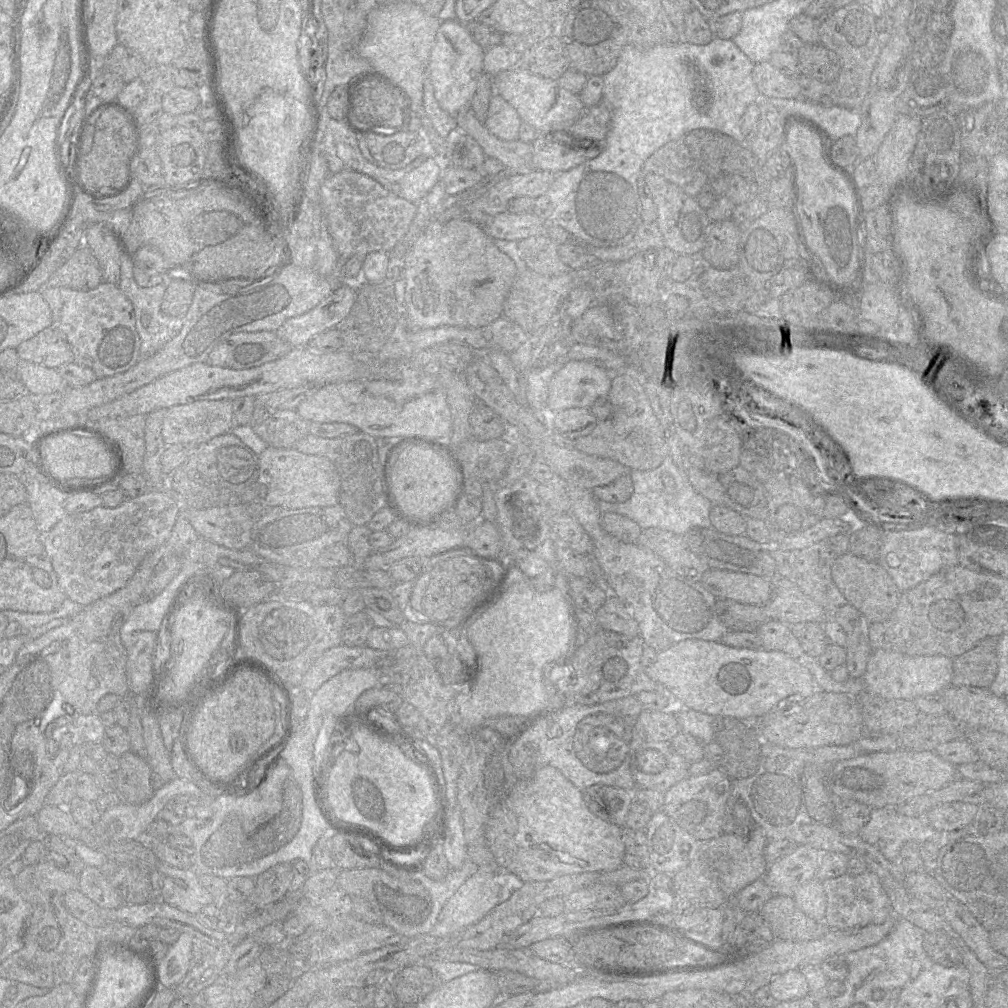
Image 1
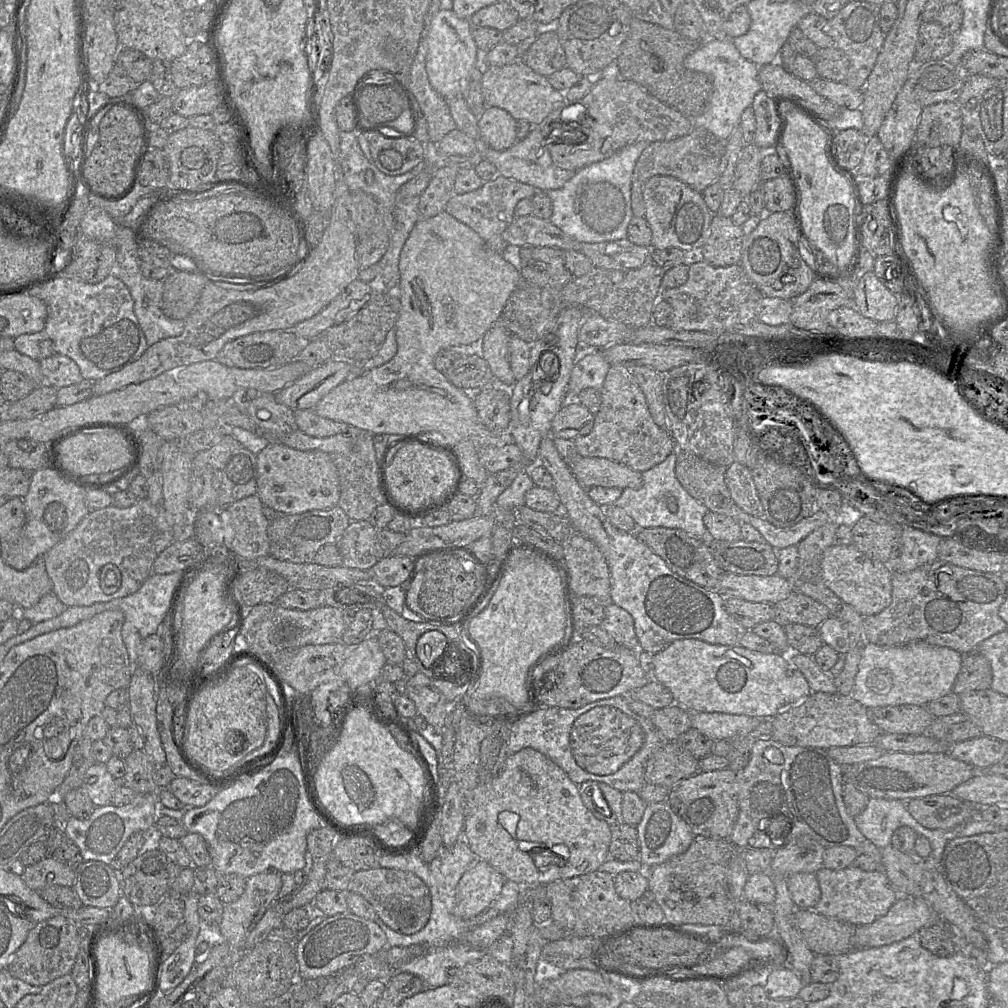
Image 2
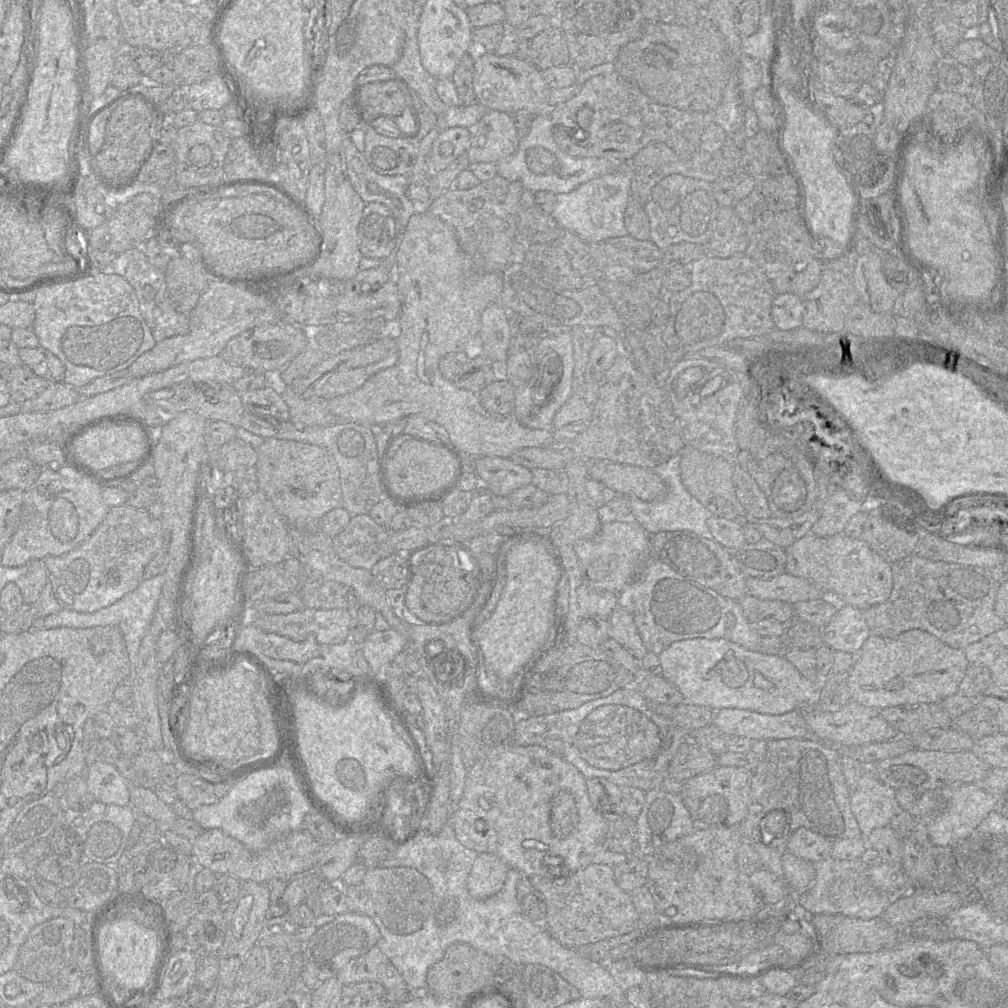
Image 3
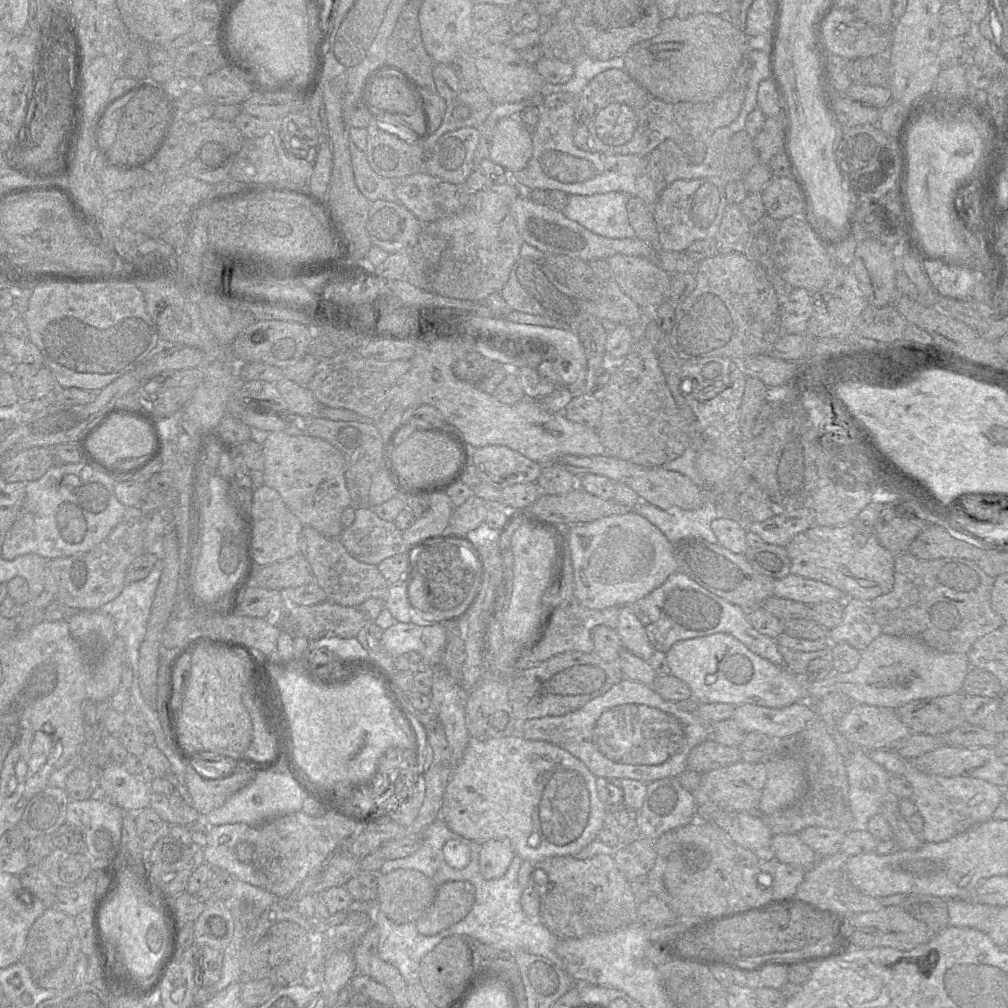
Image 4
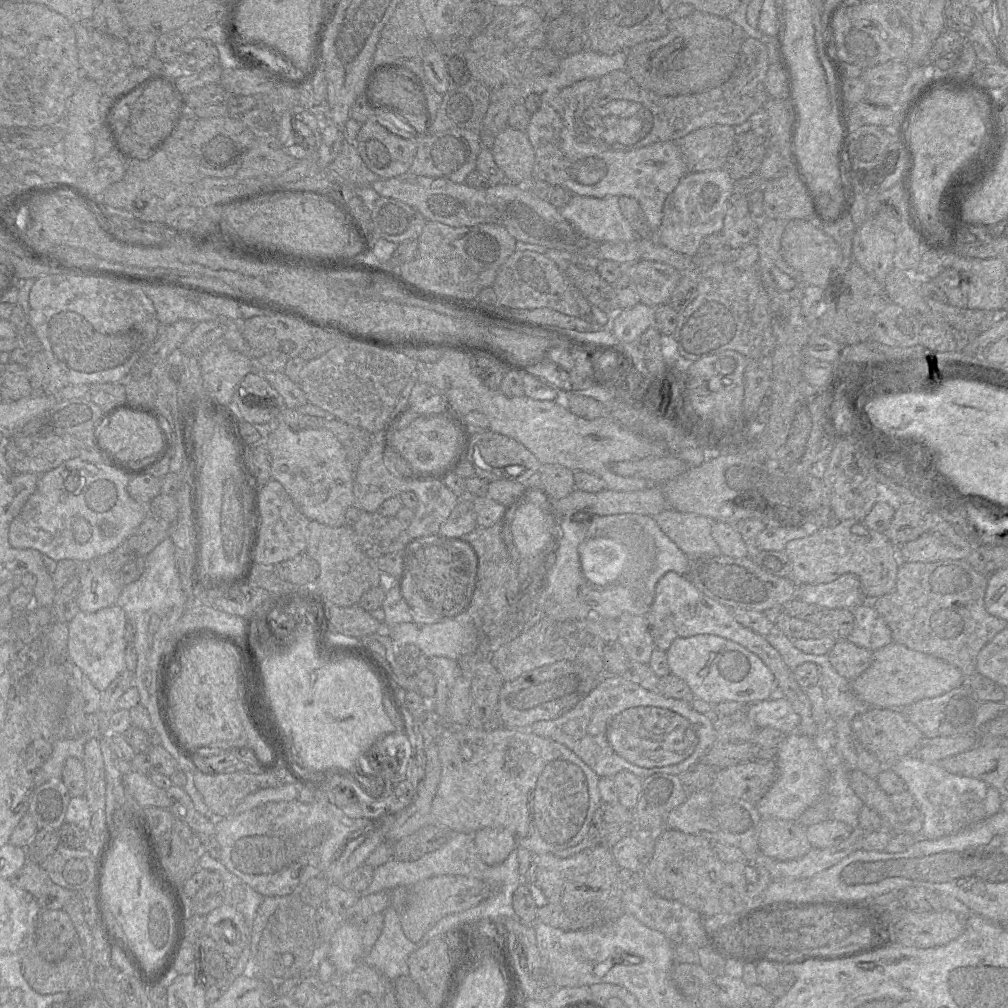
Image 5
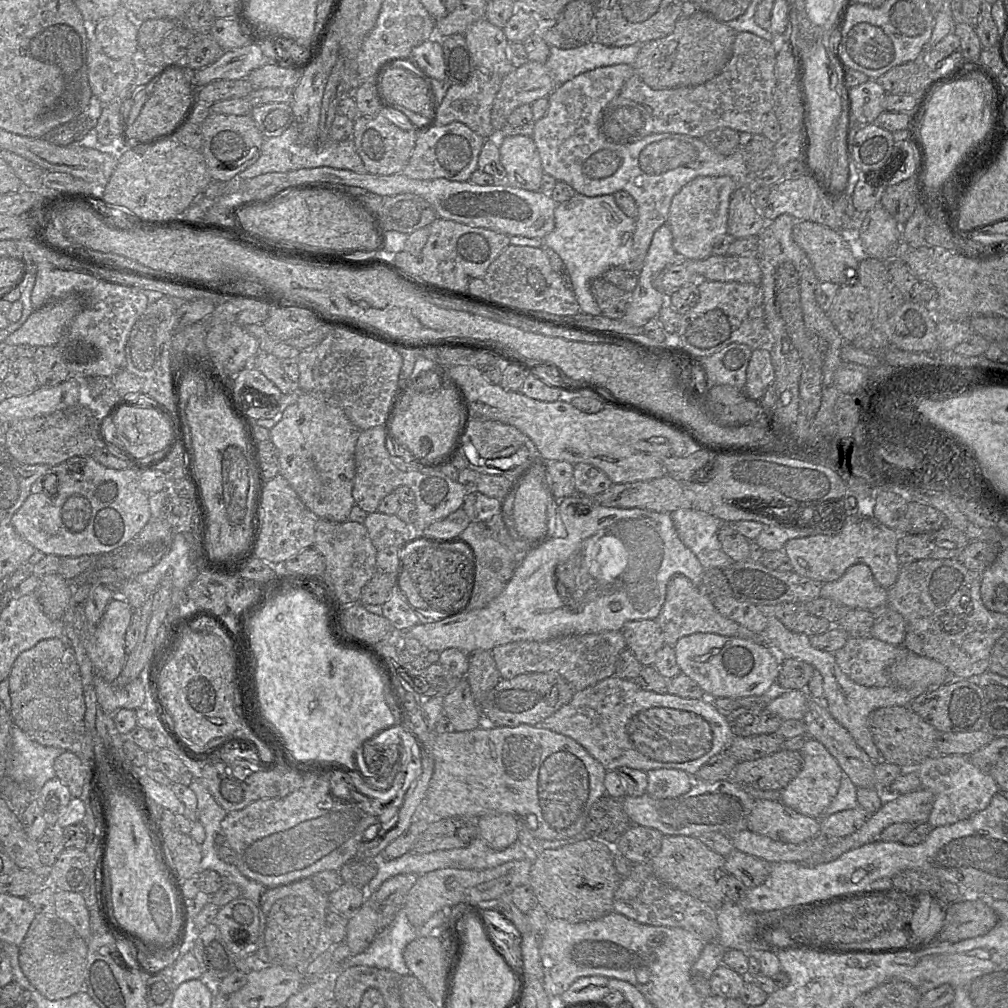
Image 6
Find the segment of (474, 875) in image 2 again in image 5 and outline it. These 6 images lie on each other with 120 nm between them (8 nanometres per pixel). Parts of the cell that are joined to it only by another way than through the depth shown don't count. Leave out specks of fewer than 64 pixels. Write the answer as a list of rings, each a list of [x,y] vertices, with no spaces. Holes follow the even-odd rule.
[[[485,827],[473,836],[476,850],[488,866],[502,863],[517,847],[512,833],[504,827]]]

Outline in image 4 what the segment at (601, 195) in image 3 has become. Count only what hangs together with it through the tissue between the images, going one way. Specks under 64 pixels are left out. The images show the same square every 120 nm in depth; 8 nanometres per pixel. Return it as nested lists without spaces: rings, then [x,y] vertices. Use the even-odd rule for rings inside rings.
[[[608,192],[594,195],[571,195],[562,213],[589,231],[612,239],[633,238],[635,232],[629,223],[626,203],[628,196],[622,192]]]

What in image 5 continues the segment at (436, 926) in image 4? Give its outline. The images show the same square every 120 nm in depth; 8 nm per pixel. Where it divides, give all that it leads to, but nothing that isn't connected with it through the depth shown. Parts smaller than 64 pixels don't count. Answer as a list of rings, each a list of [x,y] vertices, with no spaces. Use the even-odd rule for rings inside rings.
[[[439,875],[421,880],[409,889],[409,903],[401,913],[402,929],[409,940],[418,942],[443,917],[468,910],[489,896],[489,885],[473,877]]]

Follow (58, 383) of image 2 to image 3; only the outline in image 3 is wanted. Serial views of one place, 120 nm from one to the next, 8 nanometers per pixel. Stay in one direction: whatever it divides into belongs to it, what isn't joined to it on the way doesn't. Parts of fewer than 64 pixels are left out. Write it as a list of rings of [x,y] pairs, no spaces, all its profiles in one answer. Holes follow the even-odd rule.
[[[41,346],[19,349],[22,364],[49,383],[63,382],[65,367],[58,357]]]

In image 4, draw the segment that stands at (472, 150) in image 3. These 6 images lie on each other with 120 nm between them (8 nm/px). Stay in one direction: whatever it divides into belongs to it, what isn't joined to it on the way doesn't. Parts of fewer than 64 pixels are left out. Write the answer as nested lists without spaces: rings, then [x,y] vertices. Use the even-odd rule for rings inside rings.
[[[515,117],[500,119],[494,129],[488,159],[503,167],[507,173],[515,173],[527,165],[531,156],[531,134],[522,128]]]

